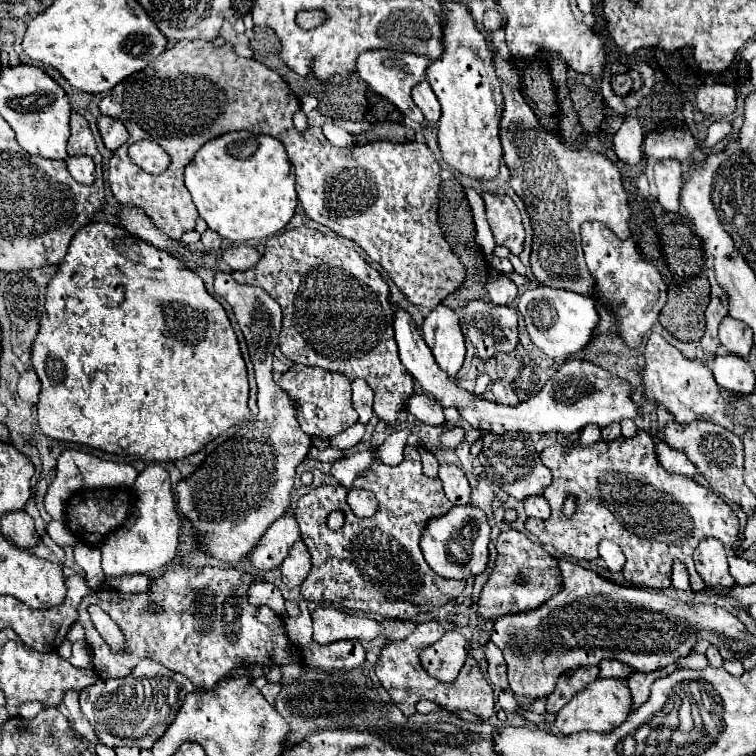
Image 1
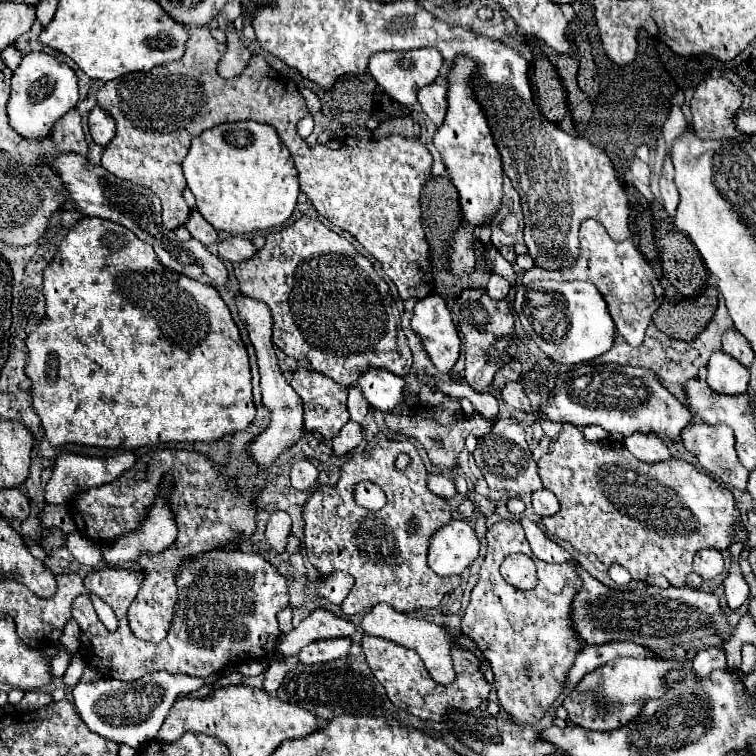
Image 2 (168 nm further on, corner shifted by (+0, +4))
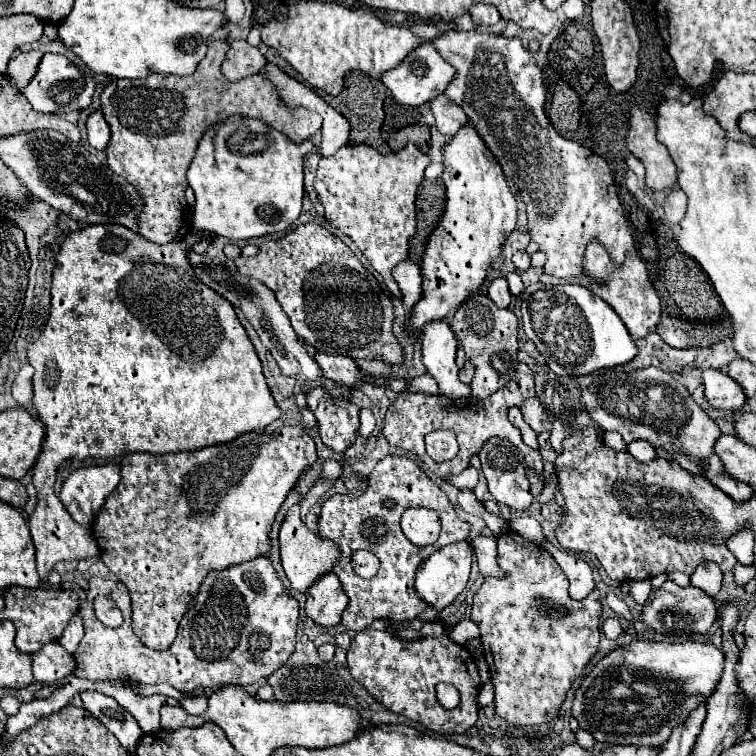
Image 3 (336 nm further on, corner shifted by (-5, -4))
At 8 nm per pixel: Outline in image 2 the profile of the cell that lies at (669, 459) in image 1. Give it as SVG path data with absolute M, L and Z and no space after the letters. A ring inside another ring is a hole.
M634 432L632 436L624 438L624 446L642 462L660 462L668 460L672 454L664 446L662 438L656 434L644 434L644 432Z

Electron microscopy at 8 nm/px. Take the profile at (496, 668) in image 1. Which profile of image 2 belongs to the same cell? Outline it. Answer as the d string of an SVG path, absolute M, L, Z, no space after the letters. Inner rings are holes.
M502 520L502 522L494 524L494 526L490 526L490 528L488 528L488 532L486 532L486 542L488 542L488 554L486 554L484 564L482 564L482 568L480 568L478 584L476 584L476 586L474 586L474 590L472 590L470 604L468 604L466 612L464 612L464 618L462 618L462 632L464 632L466 636L474 638L476 646L482 650L484 658L490 662L490 668L492 668L492 672L494 672L494 688L496 688L496 692L498 692L500 706L506 710L506 714L510 714L510 716L514 718L514 722L522 722L522 724L536 724L536 722L538 722L538 720L542 720L542 716L544 716L544 714L552 708L552 704L556 702L556 698L564 692L564 682L566 682L566 678L568 678L570 666L574 664L574 658L578 656L578 652L584 648L584 642L578 638L578 634L576 634L576 630L574 630L574 626L572 626L572 622L570 622L570 614L572 614L572 600L574 600L574 594L578 592L578 586L582 586L582 580L580 580L580 576L578 576L578 566L576 566L574 562L548 564L548 562L538 560L538 558L532 554L532 550L530 550L530 546L528 546L528 542L526 542L526 536L524 536L522 526L520 526L518 522L514 522L514 520ZM512 552L522 552L522 554L534 556L532 560L534 560L534 564L536 564L536 572L538 572L538 584L534 586L534 590L518 590L518 588L510 586L510 584L508 584L502 576L500 576L498 566L502 564L504 556L508 556L508 554L512 554Z

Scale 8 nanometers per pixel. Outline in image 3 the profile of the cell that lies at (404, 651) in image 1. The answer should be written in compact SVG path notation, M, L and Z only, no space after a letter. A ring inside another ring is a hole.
M363 630L351 642L347 652L349 670L355 680L363 682L367 690L389 710L403 714L427 730L433 732L447 732L447 734L463 734L471 728L479 718L479 668L471 656L471 652L453 642L449 636L441 638L419 638L415 642L403 642L389 632L379 630ZM439 682L453 684L461 694L461 704L453 710L445 710L439 706L435 698L435 686Z

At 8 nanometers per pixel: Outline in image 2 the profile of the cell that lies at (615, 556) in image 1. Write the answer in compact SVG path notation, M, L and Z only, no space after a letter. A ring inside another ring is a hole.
M614 564L614 566L612 566L612 580L614 580L616 584L620 584L620 586L626 586L626 584L630 584L630 582L632 582L630 572L628 572L626 568L618 566L618 564Z

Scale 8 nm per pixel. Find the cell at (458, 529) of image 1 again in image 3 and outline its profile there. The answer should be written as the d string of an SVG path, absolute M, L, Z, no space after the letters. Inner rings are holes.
M467 540L463 542L455 542L449 546L443 546L441 550L437 550L435 554L431 554L431 558L427 558L427 562L423 562L423 566L419 568L419 574L415 578L415 588L417 594L431 604L437 610L443 610L445 606L449 606L467 586L469 580L469 572L471 572L471 560L473 560L473 550L471 544Z

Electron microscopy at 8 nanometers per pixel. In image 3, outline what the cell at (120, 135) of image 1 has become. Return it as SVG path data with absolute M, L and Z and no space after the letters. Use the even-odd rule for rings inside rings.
M101 110L93 112L87 118L87 138L89 138L89 144L95 150L105 150L107 148L109 138L111 138L111 130L109 130L109 124L105 122Z

